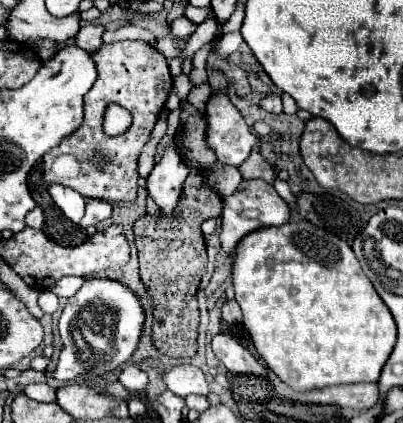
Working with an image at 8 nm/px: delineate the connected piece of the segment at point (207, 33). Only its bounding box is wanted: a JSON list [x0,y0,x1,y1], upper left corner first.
[185,19,219,59]

